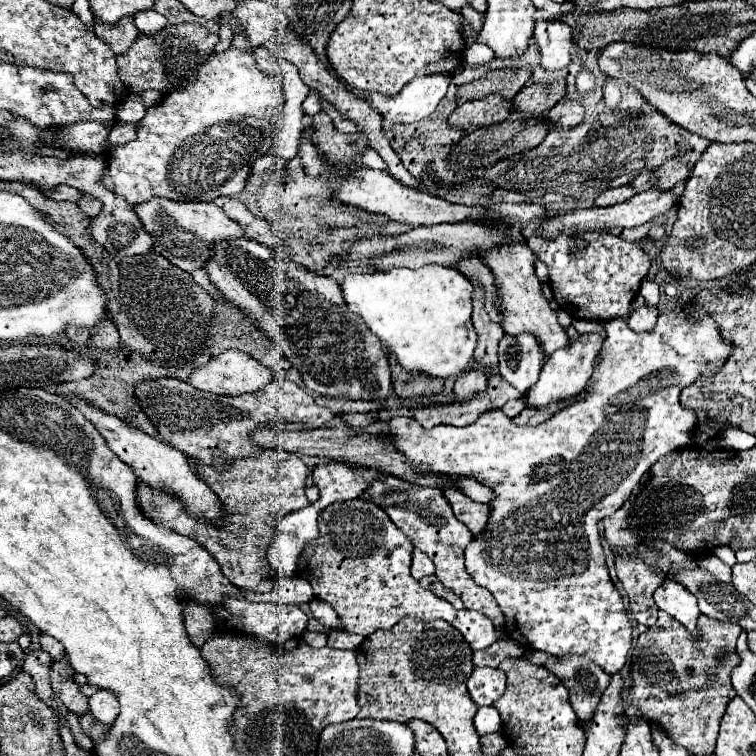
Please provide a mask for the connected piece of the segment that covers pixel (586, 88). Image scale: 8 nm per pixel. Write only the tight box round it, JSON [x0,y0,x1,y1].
[576,71,594,95]

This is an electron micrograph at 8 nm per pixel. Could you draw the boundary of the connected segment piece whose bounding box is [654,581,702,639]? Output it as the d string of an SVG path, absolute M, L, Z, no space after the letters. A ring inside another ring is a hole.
M664 581L662 587L654 591L654 603L658 609L666 611L676 621L686 625L686 629L692 633L694 639L702 637L702 633L696 627L698 617L700 617L696 597L684 585L674 583L674 581Z

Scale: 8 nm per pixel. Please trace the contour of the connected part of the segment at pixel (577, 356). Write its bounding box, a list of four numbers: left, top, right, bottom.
[526,333,604,409]

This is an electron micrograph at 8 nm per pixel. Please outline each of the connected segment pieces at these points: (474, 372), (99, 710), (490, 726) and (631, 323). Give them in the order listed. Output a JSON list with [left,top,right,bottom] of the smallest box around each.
[[454,369,486,401],[90,689,120,725],[474,705,502,735],[628,303,658,331]]

